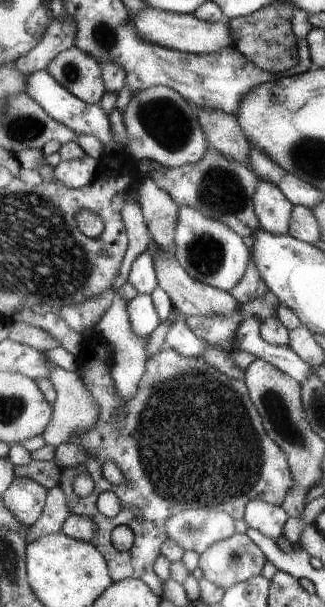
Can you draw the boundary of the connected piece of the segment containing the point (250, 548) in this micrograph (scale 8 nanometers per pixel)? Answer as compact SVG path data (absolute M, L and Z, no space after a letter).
M235 533L223 541L216 541L199 556L198 567L203 570L204 577L224 590L239 582L247 581L253 576L258 576L263 565L268 561L262 549L259 549L247 534L240 533Z

